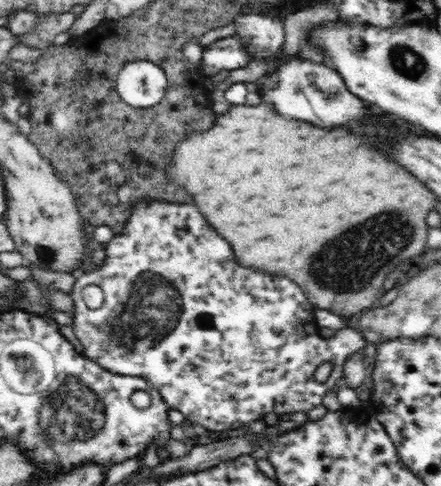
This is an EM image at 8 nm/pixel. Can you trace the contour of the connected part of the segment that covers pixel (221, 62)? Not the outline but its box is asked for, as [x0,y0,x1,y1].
[200,35,250,78]

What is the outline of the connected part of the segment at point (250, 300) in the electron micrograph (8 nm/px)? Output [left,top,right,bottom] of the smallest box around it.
[71,202,367,432]

